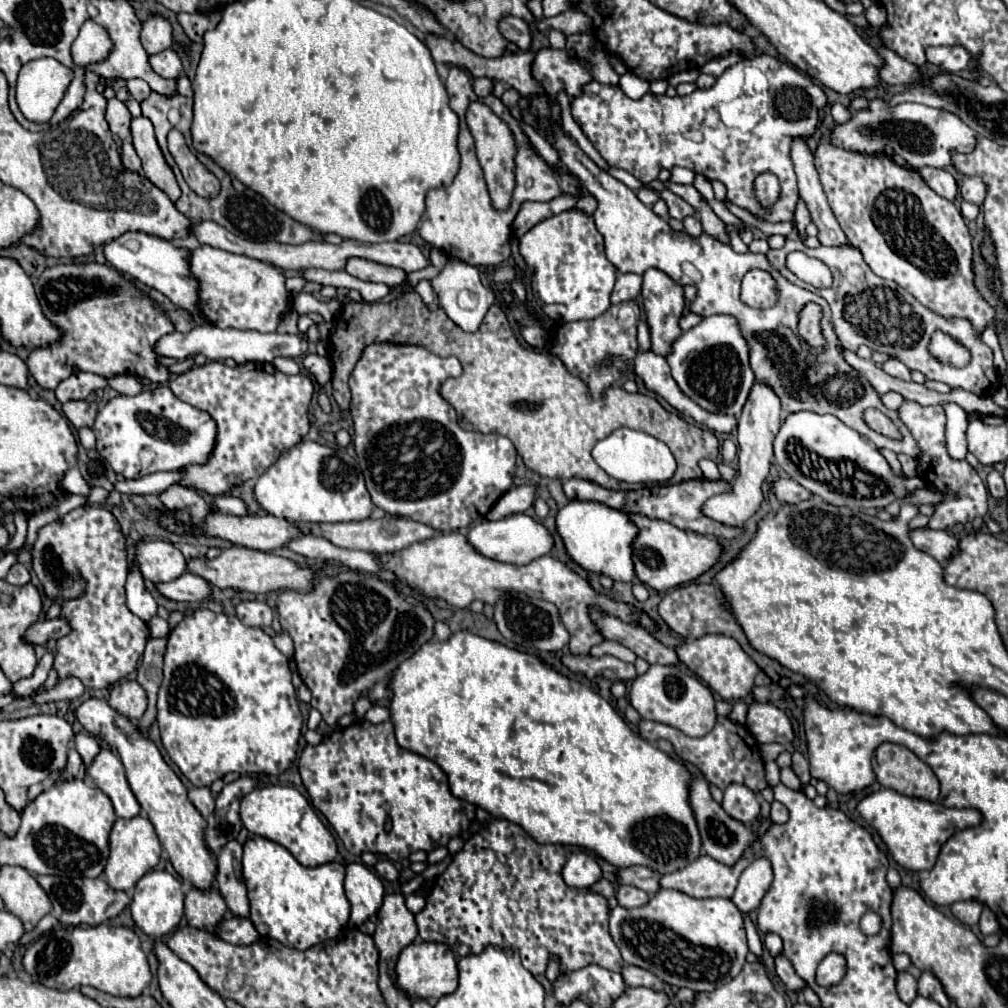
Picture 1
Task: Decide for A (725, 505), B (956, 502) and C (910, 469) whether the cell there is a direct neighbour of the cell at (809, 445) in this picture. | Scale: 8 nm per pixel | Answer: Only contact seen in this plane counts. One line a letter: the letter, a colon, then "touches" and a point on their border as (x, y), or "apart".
A: touches (774, 440)
B: touches (922, 479)
C: touches (908, 475)

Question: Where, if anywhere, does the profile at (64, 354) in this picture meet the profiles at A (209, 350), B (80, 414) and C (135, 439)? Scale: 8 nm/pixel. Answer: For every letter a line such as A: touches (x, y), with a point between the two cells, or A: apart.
A: touches (158, 339)
B: apart
C: touches (160, 384)

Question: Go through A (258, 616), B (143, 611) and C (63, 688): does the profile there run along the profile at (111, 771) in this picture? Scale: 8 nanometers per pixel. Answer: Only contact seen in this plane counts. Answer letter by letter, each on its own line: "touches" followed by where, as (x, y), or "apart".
A: apart
B: apart
C: apart

